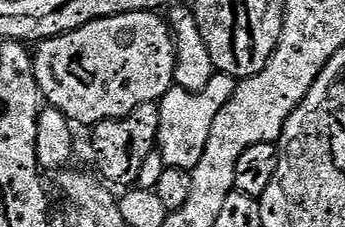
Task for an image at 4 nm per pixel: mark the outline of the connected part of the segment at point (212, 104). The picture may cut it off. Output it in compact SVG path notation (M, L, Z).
M214 80L209 82L203 91L193 92L174 86L158 103L160 112L160 132L157 134L157 150L168 169L192 171L199 160L210 138L215 116L236 93L236 83L231 80Z

